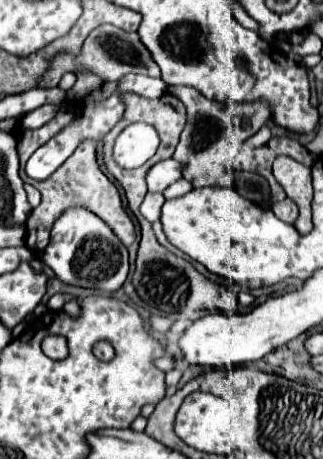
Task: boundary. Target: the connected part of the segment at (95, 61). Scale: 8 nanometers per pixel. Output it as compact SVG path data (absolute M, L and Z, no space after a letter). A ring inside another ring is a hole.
M102 24L98 28L94 28L90 32L90 36L86 38L84 46L82 46L82 54L78 54L78 58L70 58L70 54L62 54L58 56L58 62L54 62L54 70L50 74L46 74L46 78L42 78L42 82L38 84L40 88L52 88L58 86L60 78L64 72L76 70L76 68L86 68L90 72L96 72L100 78L104 80L118 80L124 74L148 74L148 76L160 76L158 66L154 66L154 60L150 58L150 52L142 46L138 34L130 34L124 32L112 24Z

